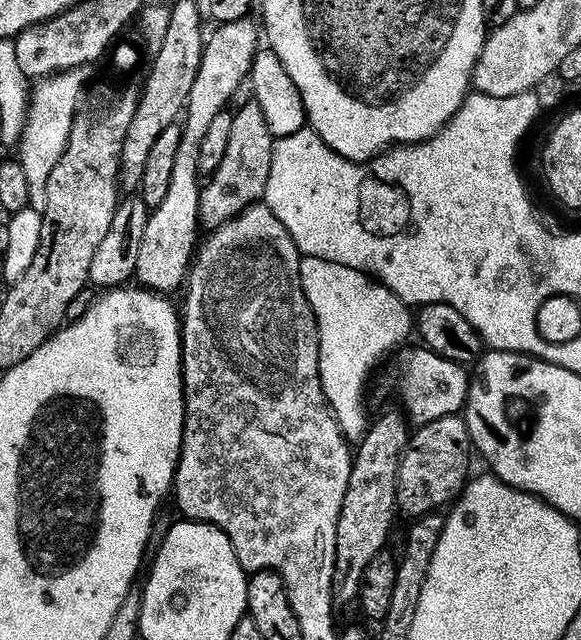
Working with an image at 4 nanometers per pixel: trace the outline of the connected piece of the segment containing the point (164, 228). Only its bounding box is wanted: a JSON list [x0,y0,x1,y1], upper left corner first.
[134,17,261,296]

